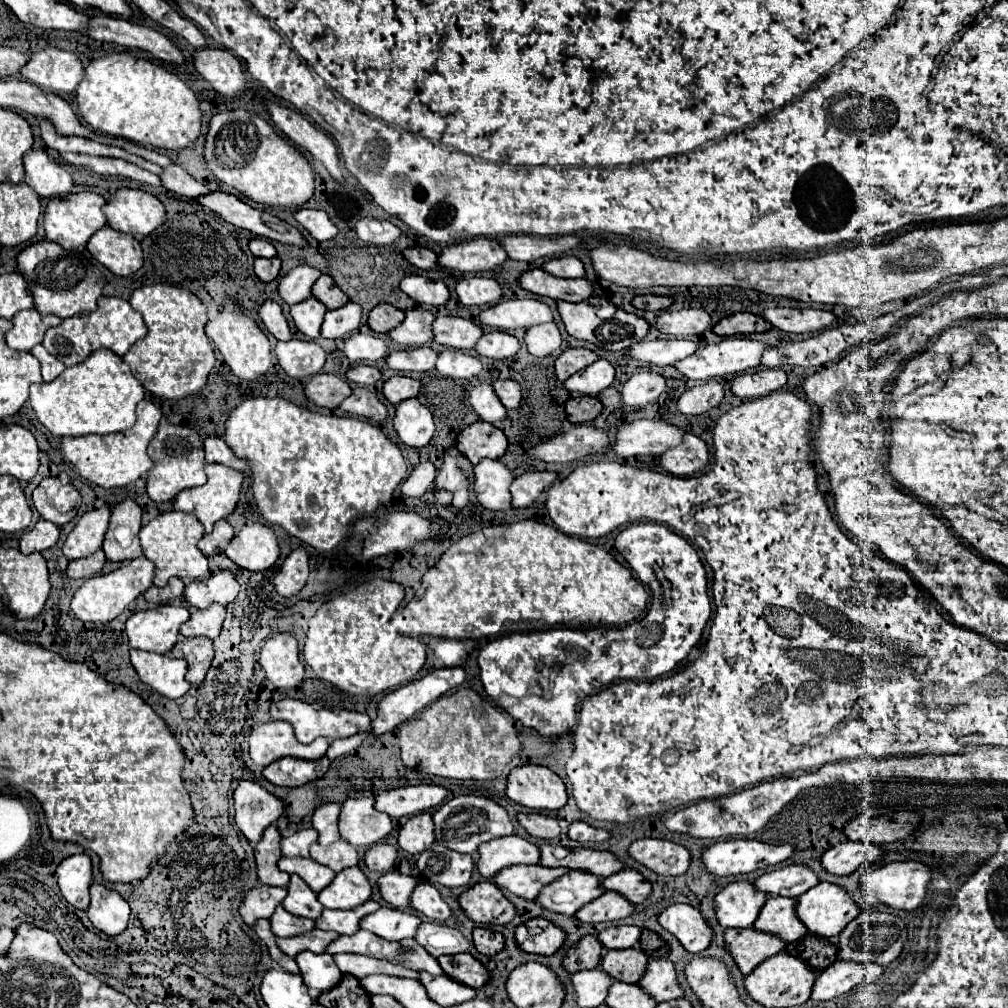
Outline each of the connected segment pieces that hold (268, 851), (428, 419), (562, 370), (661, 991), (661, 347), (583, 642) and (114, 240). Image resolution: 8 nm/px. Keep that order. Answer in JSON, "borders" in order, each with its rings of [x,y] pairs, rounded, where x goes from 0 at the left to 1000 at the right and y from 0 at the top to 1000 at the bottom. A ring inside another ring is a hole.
{"borders":[[[[273,819],[263,821],[259,835],[253,839],[253,853],[255,853],[255,867],[257,873],[265,879],[285,879],[287,867],[279,865],[275,855],[279,851],[279,827]]],[[[414,395],[400,397],[394,401],[394,411],[390,415],[390,423],[396,431],[396,435],[410,444],[422,442],[432,429],[432,419],[430,419],[428,407],[424,403],[420,403]]],[[[564,345],[561,347],[553,359],[551,359],[551,369],[553,369],[553,375],[555,377],[563,377],[566,371],[578,367],[580,363],[588,361],[594,353],[584,347],[584,345]]],[[[646,950],[640,968],[634,972],[634,976],[652,992],[668,992],[680,988],[680,982],[674,978],[670,956],[662,950]]],[[[638,337],[632,339],[624,345],[624,353],[636,357],[636,359],[644,359],[644,361],[652,361],[652,363],[664,363],[668,359],[674,359],[686,351],[689,351],[697,341],[695,339],[688,339],[688,337]]],[[[636,518],[616,526],[610,534],[610,544],[630,565],[632,573],[638,579],[644,579],[648,585],[646,603],[636,617],[628,617],[612,625],[547,623],[541,627],[499,630],[479,641],[475,647],[477,677],[483,690],[493,700],[499,700],[499,704],[503,704],[519,720],[529,722],[539,730],[559,728],[566,724],[572,718],[572,698],[584,688],[596,685],[596,681],[604,681],[612,675],[648,675],[666,667],[693,637],[697,623],[705,611],[699,562],[695,560],[689,544],[678,532],[666,528],[662,522]]],[[[102,224],[90,234],[86,248],[116,274],[128,274],[142,262],[138,238],[108,224]]]]}

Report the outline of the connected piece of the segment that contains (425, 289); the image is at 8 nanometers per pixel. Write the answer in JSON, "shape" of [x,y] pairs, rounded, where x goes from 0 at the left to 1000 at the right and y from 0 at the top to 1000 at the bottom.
{"shape":[[[402,274],[398,278],[398,288],[408,294],[410,298],[414,298],[416,302],[426,302],[426,304],[438,304],[445,298],[445,286],[439,278],[426,278],[422,274]]]}

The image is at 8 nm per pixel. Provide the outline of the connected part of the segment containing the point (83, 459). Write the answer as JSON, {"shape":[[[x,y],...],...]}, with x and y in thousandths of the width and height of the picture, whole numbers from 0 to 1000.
{"shape":[[[142,397],[136,403],[136,419],[130,427],[122,427],[122,429],[106,431],[106,433],[90,431],[90,433],[78,433],[78,435],[63,435],[61,438],[63,456],[66,460],[72,460],[78,472],[82,472],[84,476],[96,482],[102,482],[102,484],[126,482],[152,464],[152,456],[146,450],[146,440],[156,431],[158,417],[160,417],[160,407],[150,397]]]}

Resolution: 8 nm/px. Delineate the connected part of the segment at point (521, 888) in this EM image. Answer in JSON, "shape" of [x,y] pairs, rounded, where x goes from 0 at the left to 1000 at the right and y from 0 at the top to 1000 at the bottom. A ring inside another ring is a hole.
{"shape":[[[537,857],[505,859],[505,861],[499,861],[491,869],[491,875],[493,875],[495,881],[503,881],[503,883],[507,883],[513,889],[519,889],[523,893],[531,893],[533,887],[537,885],[537,879],[557,871],[563,865],[564,863],[543,861],[543,859],[537,859]]]}

